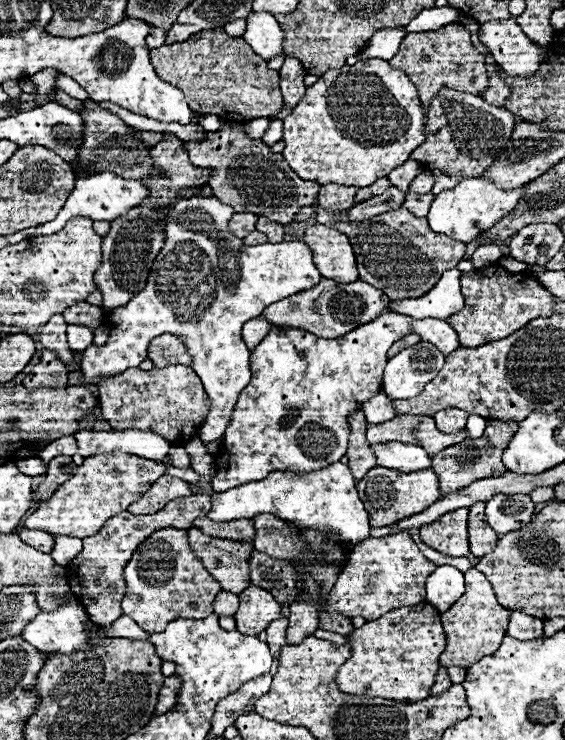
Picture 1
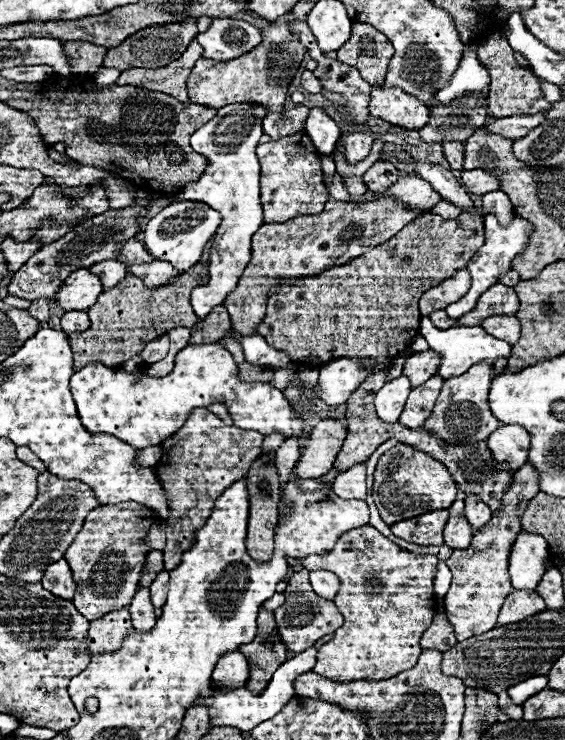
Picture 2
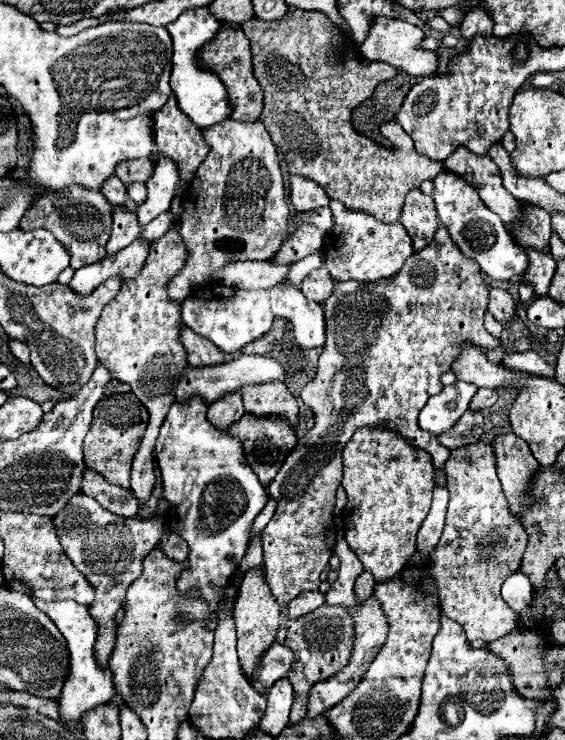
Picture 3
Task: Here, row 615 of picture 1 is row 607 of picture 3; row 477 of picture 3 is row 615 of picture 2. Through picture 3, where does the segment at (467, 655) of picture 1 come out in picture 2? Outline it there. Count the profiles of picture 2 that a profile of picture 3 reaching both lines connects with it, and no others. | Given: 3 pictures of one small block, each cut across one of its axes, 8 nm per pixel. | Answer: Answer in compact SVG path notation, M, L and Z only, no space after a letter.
M526 462L514 476L512 486L502 498L500 510L492 514L492 520L472 536L472 542L466 550L454 550L446 560L450 566L454 580L450 584L448 594L444 596L444 612L456 630L458 642L472 638L476 634L484 634L496 628L496 618L504 598L512 592L510 574L508 574L508 556L512 542L520 530L520 518L526 510L526 504L540 492L538 490L538 470Z

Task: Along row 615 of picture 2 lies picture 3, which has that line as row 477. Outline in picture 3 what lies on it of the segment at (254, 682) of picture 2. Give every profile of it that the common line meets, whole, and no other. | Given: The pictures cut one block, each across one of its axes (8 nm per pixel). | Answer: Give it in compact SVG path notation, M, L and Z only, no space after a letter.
M246 412L240 422L232 424L232 428L228 428L228 432L232 436L238 436L240 438L240 442L244 446L246 460L248 460L248 464L252 466L252 470L256 472L256 476L260 478L260 482L264 486L274 480L274 476L280 470L284 458L296 446L296 430L292 428L290 422L284 422L282 416L266 416L266 418L260 418L260 416L252 416L250 412Z

